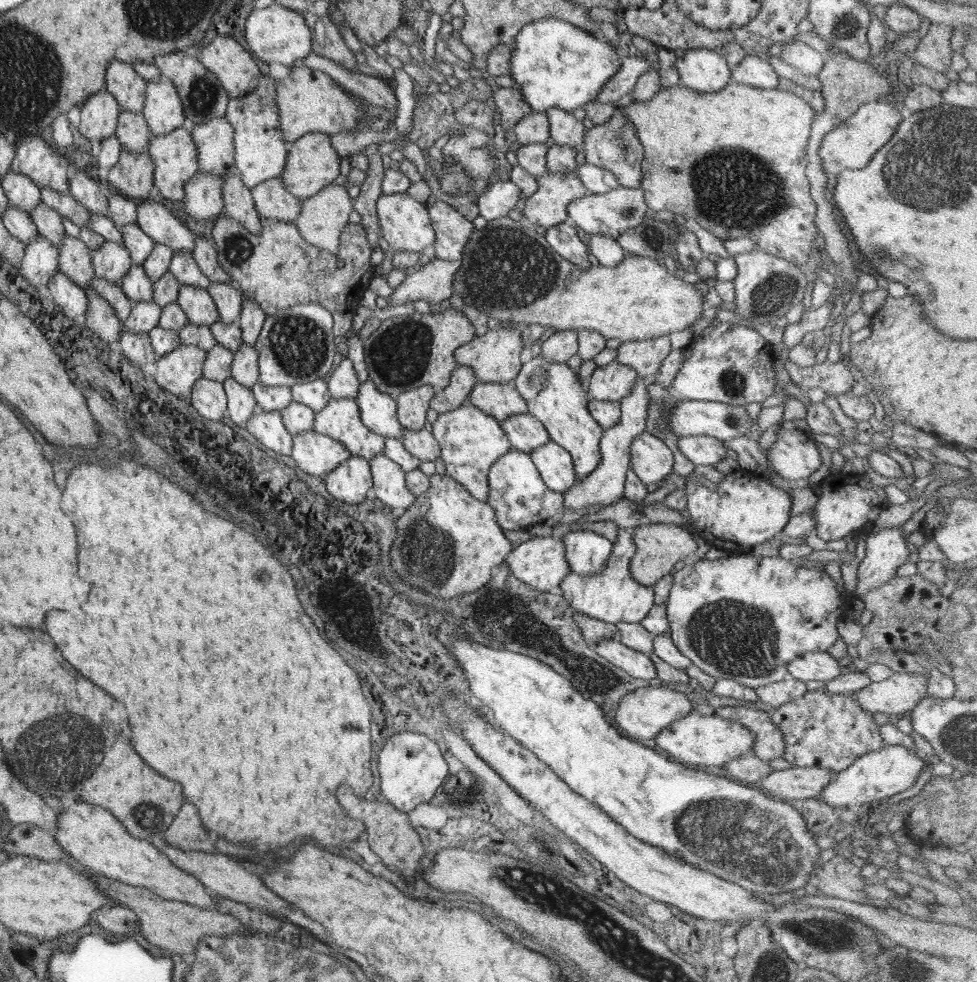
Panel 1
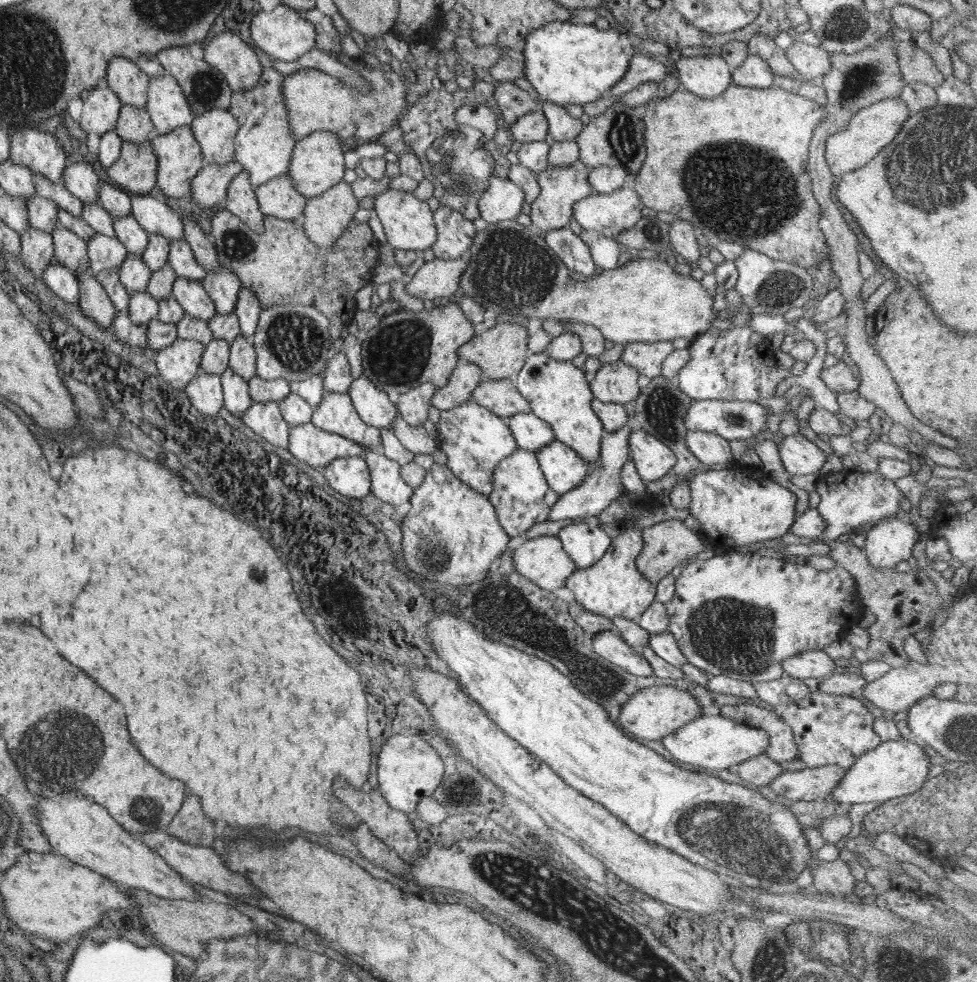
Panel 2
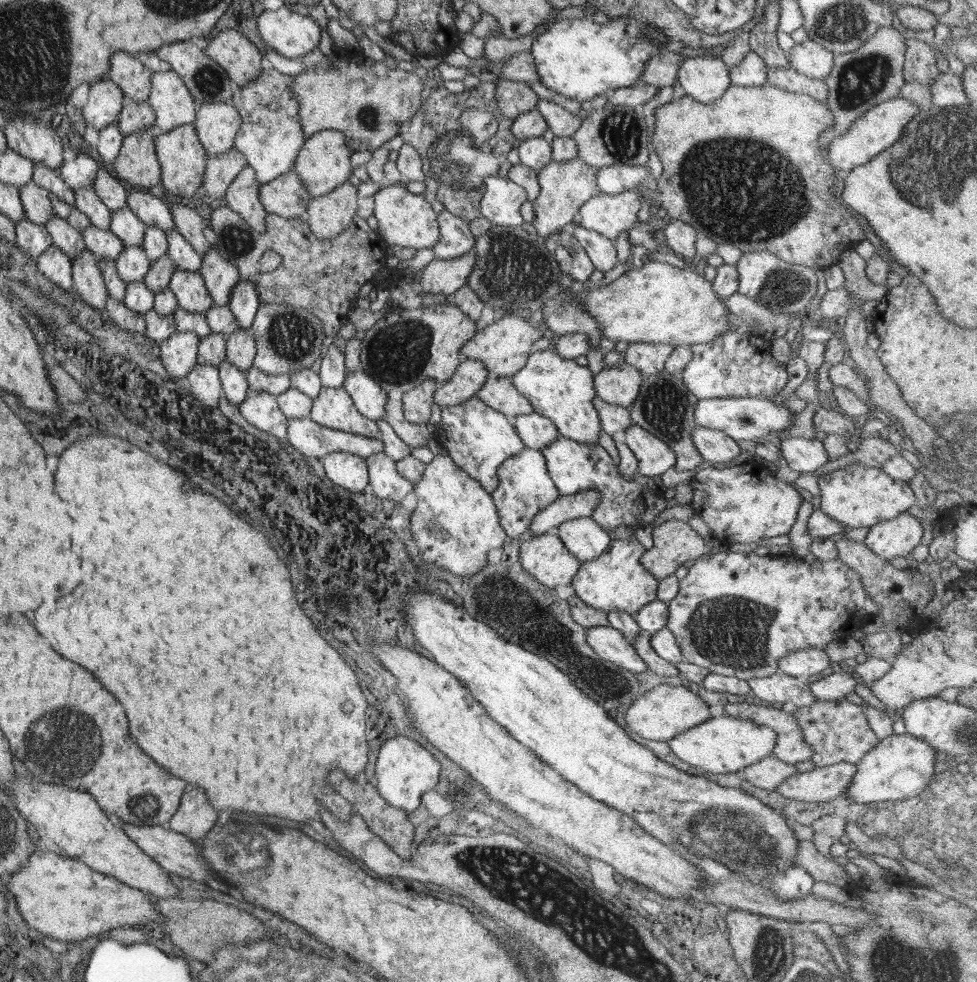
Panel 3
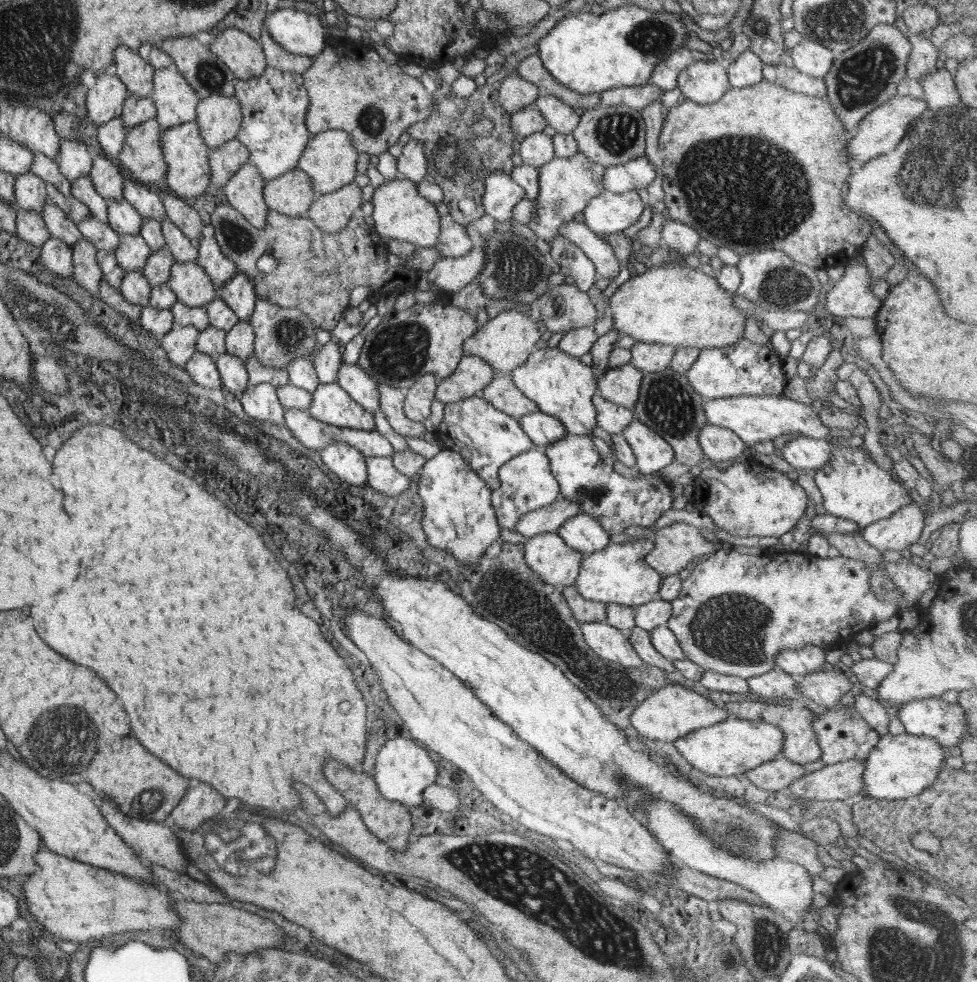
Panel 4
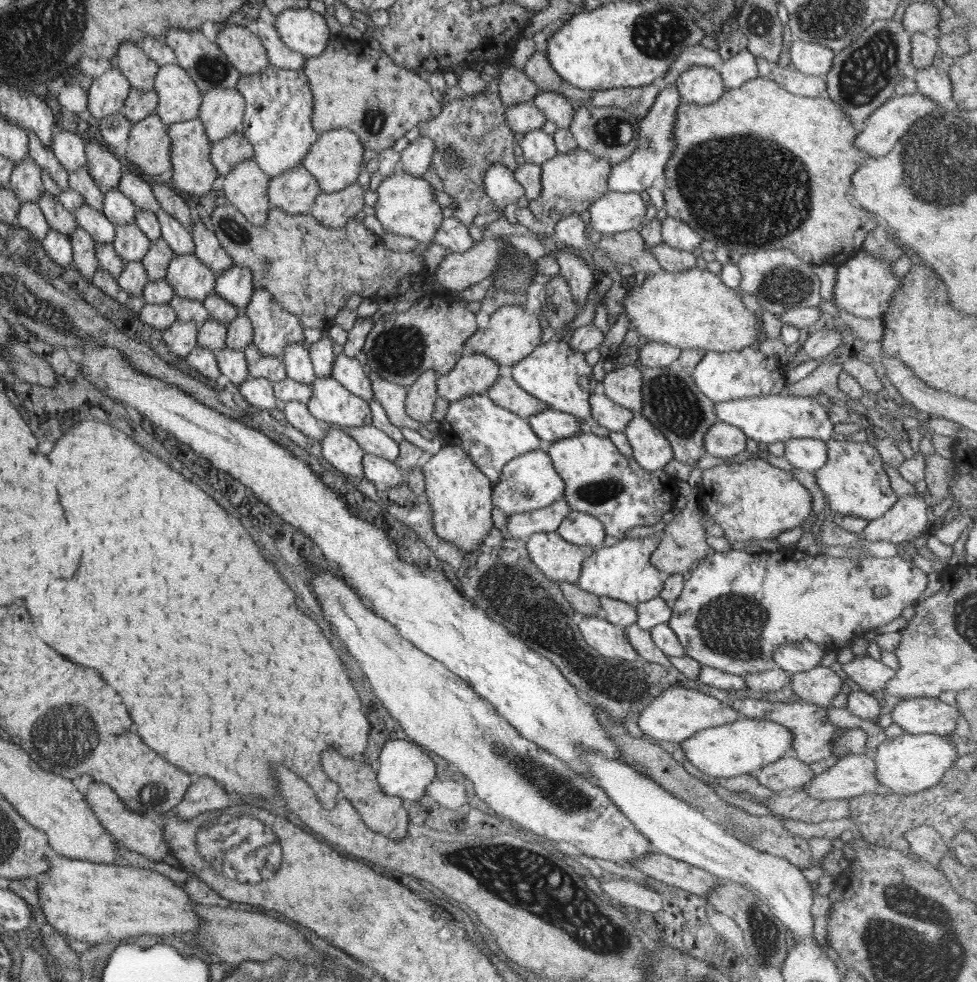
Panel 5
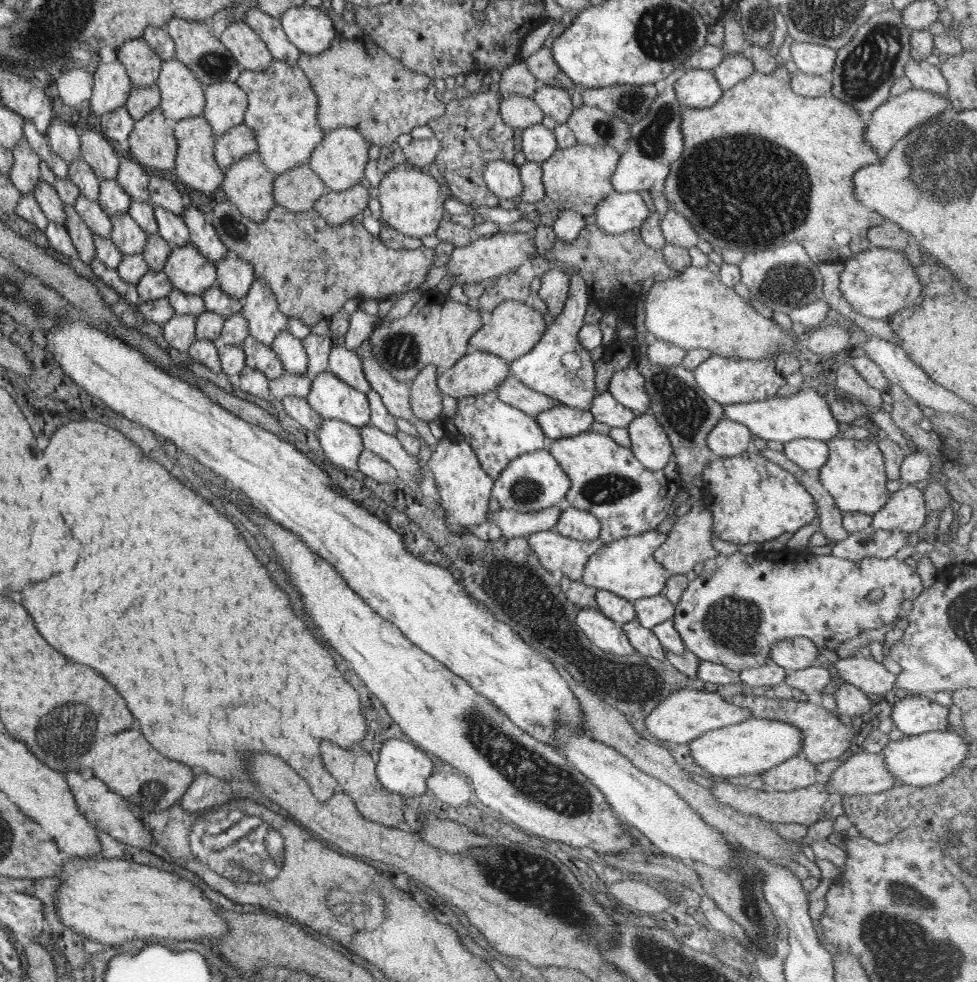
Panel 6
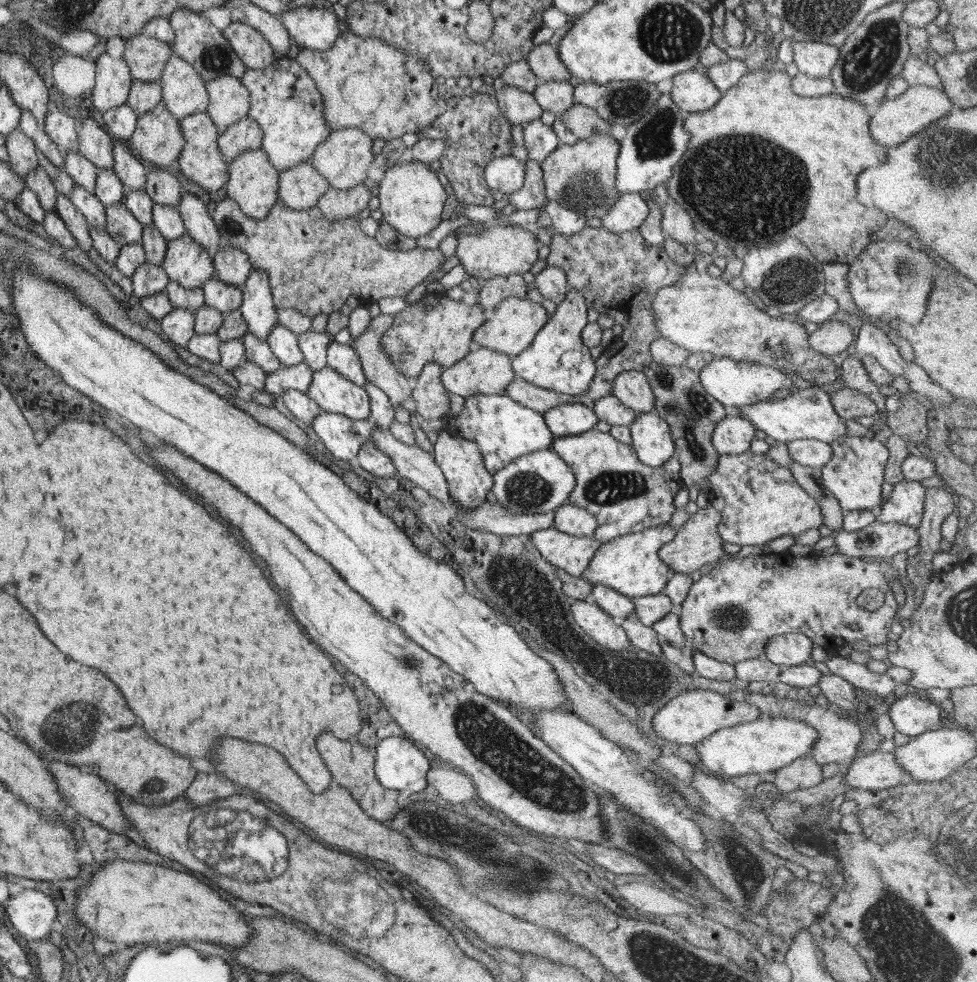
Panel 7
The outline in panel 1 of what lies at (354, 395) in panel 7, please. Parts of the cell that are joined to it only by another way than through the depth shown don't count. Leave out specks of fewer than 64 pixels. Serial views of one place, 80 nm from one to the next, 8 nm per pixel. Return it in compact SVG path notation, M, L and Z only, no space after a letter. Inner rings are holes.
M355 398L330 399L320 412L315 413L313 429L319 434L338 439L348 448L352 457L364 457L368 462L373 456L382 453L385 447L385 438L374 434L374 431L361 421L359 406Z

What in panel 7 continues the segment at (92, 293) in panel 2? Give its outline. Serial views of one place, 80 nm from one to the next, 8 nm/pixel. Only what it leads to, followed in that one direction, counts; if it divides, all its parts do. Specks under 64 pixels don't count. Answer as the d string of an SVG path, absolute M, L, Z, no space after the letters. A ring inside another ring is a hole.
M57 193L56 210L62 218L66 228L76 239L78 247L88 252L93 247L93 242L89 233L89 227L84 216L78 212L75 204L65 194Z

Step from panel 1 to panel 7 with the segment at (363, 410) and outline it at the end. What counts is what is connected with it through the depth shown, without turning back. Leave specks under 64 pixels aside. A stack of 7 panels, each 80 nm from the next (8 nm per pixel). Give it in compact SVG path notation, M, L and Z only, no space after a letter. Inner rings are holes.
M332 339L327 348L327 366L361 387L367 381L358 353L348 343L341 344Z

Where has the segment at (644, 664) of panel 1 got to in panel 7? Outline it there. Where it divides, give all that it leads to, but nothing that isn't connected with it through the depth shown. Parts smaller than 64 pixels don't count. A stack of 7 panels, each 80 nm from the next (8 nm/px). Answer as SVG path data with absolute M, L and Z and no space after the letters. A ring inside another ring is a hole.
M574 600L571 613L579 627L598 644L610 650L628 650L630 643L622 625L615 624L612 617L594 601Z

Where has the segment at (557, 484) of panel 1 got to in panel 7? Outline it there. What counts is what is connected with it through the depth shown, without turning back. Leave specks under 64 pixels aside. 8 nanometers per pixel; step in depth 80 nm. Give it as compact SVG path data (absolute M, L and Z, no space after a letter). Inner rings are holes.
M597 428L555 438L550 448L562 457L576 477L577 485L568 502L585 508L596 517L594 537L601 543L668 523L672 518L676 510L674 496L685 487L676 453L668 462L654 468L637 457L634 445L619 442L609 432L601 432Z

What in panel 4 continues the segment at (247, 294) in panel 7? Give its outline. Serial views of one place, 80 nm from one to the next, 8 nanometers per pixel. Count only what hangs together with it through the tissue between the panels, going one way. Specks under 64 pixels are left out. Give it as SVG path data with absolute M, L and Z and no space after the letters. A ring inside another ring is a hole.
M258 298L248 321L255 332L254 354L264 366L286 367L289 362L300 357L308 357L312 360L318 326L315 326L301 310L282 309L268 299Z

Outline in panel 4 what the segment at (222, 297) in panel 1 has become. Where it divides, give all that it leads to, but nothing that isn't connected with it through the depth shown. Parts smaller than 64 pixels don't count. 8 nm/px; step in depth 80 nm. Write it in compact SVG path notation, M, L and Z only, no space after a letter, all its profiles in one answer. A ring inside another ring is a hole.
M202 235L199 238L197 251L196 262L210 275L214 290L219 294L225 282L238 273L237 266L221 251L215 237Z

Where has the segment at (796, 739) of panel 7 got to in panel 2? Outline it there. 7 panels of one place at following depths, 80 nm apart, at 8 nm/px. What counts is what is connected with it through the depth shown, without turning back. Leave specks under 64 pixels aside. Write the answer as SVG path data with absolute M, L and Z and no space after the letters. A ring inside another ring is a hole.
M702 716L684 726L676 732L665 736L661 740L666 750L690 766L698 766L700 770L716 772L717 770L732 770L741 762L762 755L769 745L769 734L758 726L750 723L737 722L734 718Z

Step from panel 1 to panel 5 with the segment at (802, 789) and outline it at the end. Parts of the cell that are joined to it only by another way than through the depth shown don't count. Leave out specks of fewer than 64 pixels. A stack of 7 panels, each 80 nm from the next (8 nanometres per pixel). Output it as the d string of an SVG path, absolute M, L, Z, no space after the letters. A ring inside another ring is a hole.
M858 753L840 758L830 769L824 771L820 775L812 778L812 782L804 785L802 789L806 789L815 799L830 800L836 798L846 798L848 800L861 798L866 794L874 794L879 791L880 782L876 780L876 761L874 756L868 753Z

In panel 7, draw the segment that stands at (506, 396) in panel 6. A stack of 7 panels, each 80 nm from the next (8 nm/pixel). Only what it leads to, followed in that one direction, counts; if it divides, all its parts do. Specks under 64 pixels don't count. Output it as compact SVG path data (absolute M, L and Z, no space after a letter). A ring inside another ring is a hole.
M586 226L574 236L554 233L546 250L547 264L560 266L567 276L569 289L580 291L588 309L594 308L599 314L606 314L620 324L623 332L605 348L595 360L596 372L588 385L587 393L572 396L540 388L516 376L507 386L505 394L520 404L544 414L548 409L561 404L585 402L591 404L595 400L612 394L616 377L625 370L644 370L652 363L650 345L661 336L655 325L652 299L664 287L678 282L688 267L678 265L670 259L664 247L647 245L638 229L622 234L610 232L603 227Z

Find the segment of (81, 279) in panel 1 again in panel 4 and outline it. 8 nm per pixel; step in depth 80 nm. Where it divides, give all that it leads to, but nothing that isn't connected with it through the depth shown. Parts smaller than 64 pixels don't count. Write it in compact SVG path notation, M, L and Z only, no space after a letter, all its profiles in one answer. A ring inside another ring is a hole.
M47 200L44 203L43 210L42 219L52 237L63 240L70 248L73 248L73 244L84 237L77 224L70 220L70 216L52 201Z

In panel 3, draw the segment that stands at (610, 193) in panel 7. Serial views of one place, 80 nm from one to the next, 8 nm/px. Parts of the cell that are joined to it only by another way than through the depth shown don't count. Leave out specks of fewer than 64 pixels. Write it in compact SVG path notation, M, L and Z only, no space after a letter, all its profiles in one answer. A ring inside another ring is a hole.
M577 157L568 160L568 162L551 161L538 172L537 180L540 186L540 194L533 202L535 216L534 221L531 222L538 235L548 238L553 233L560 233L571 227L574 216L580 207L600 193L598 186L596 186L598 170L596 166L590 166Z

